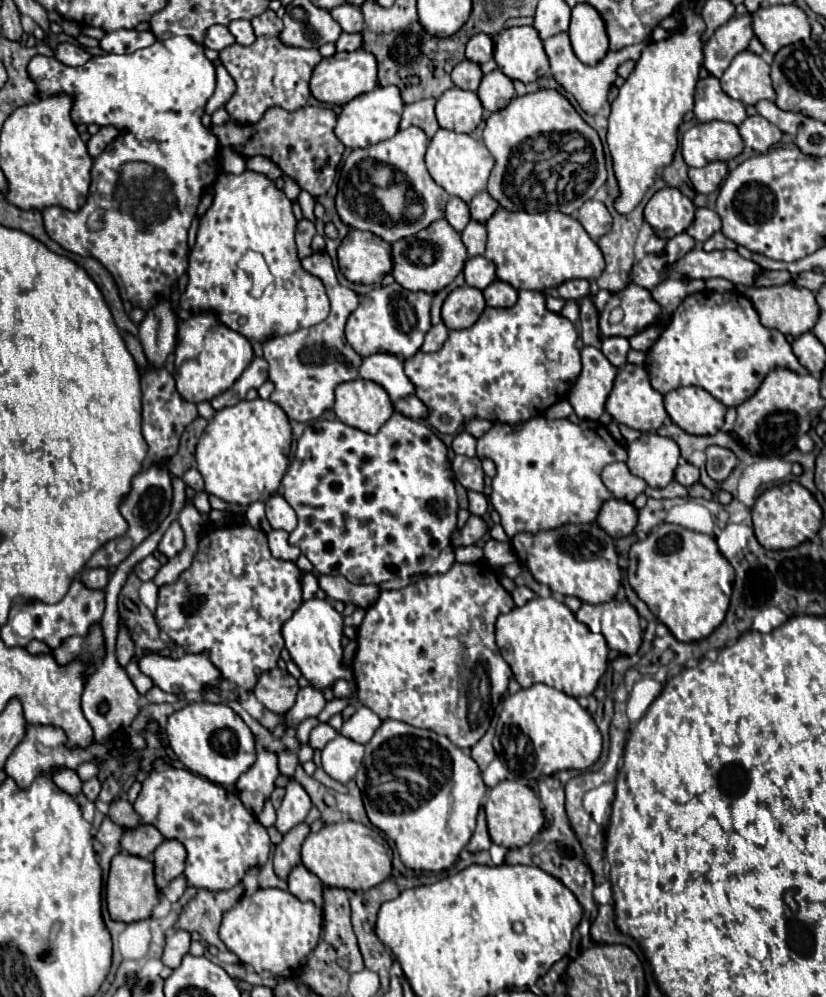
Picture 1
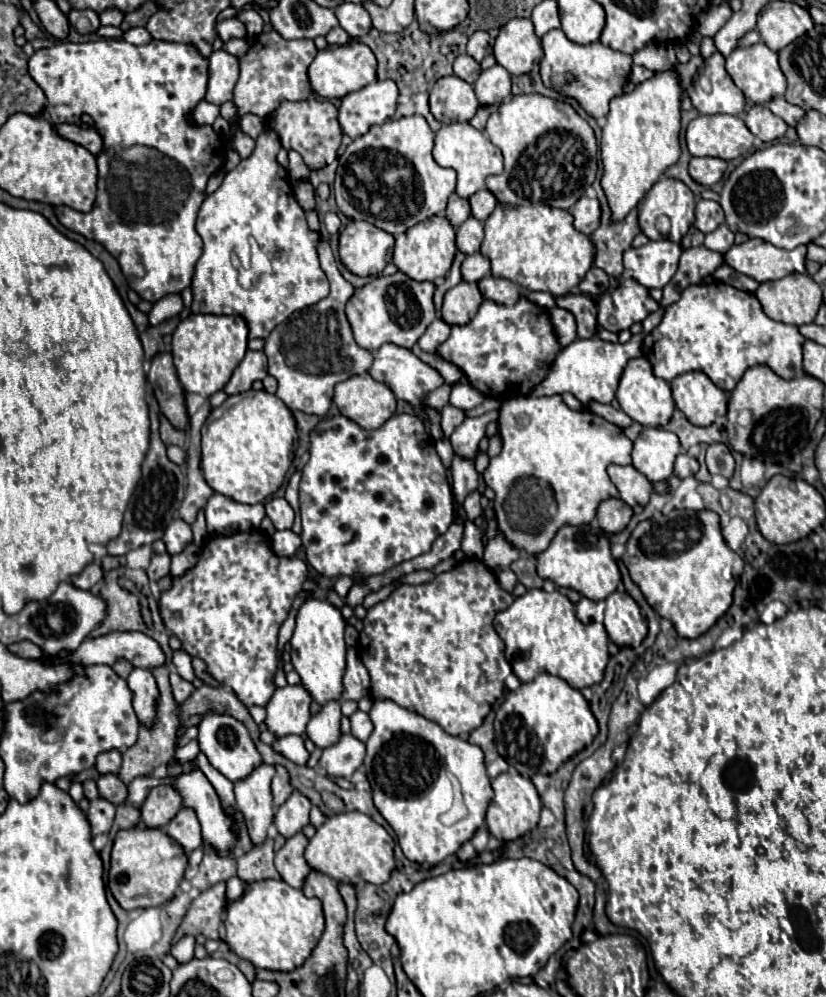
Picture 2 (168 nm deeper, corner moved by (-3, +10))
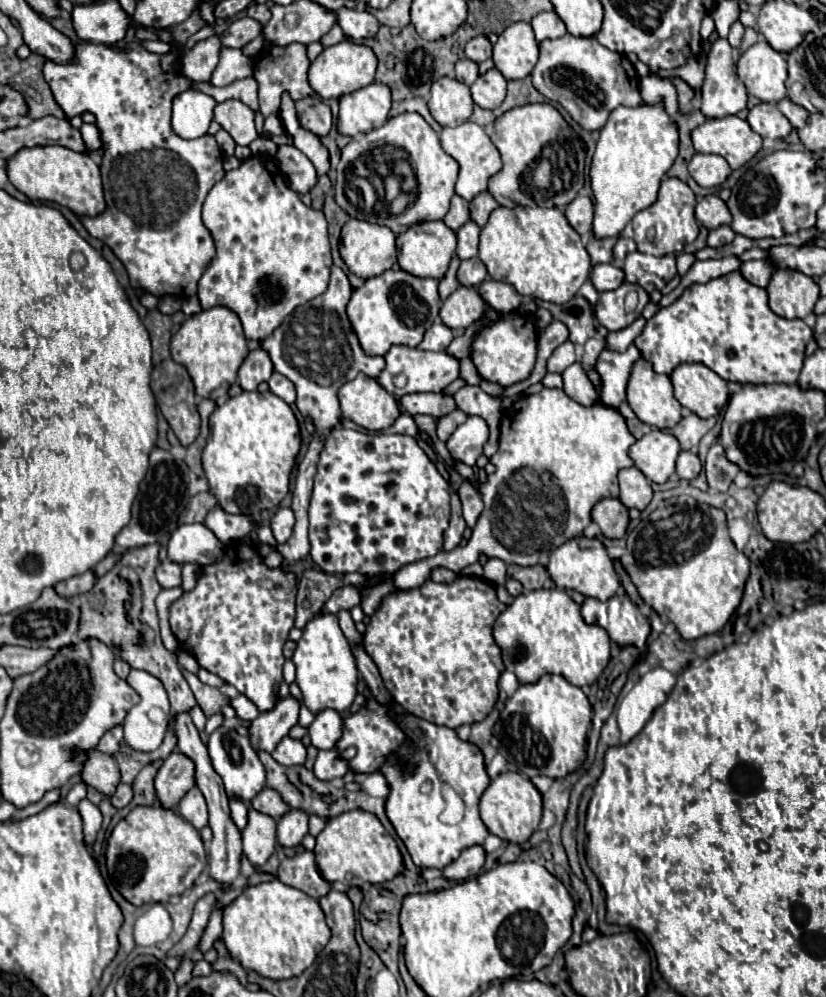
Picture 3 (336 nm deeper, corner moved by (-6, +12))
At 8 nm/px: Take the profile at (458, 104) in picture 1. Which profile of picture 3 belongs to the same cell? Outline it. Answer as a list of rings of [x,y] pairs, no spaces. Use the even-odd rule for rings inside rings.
[[[442,78],[432,84],[428,108],[440,126],[458,126],[470,118],[474,100],[466,84],[454,78]]]

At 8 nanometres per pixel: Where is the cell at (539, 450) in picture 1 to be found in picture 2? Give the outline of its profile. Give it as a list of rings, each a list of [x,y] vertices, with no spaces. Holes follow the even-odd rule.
[[[541,396],[541,398],[513,398],[499,406],[499,436],[503,450],[499,456],[491,458],[489,468],[483,478],[485,484],[495,492],[495,518],[499,530],[505,538],[519,550],[537,554],[545,550],[563,524],[579,526],[595,518],[597,506],[605,498],[615,498],[619,492],[607,476],[609,464],[631,464],[633,442],[623,434],[623,430],[591,410],[571,410],[565,406],[561,396]]]

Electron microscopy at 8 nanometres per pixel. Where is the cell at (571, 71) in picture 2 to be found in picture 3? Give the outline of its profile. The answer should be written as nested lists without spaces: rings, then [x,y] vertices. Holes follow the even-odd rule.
[[[564,34],[556,40],[540,42],[540,58],[532,70],[532,84],[542,96],[564,106],[572,120],[590,132],[602,130],[614,108],[642,104],[634,66],[626,56],[598,44],[594,36],[576,38]]]

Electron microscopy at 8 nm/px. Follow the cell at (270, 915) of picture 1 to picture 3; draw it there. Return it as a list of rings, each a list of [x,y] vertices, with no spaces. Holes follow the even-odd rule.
[[[280,880],[264,882],[258,886],[248,886],[230,906],[224,908],[222,924],[224,924],[222,940],[230,956],[238,960],[246,970],[254,970],[256,974],[270,980],[288,980],[288,978],[300,976],[330,940],[330,928],[324,922],[324,912],[318,900],[306,896],[304,892],[296,888],[282,884]]]

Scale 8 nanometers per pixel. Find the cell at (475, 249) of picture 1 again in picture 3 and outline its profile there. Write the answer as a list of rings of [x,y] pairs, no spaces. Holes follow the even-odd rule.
[[[466,222],[458,232],[458,246],[456,246],[456,254],[460,256],[460,260],[466,258],[474,258],[478,254],[478,238],[480,238],[480,226],[476,222]]]

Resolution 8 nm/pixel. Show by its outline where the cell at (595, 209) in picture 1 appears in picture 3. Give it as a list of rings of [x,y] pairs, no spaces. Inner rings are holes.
[[[578,196],[574,198],[568,206],[566,206],[566,218],[570,222],[570,226],[580,234],[580,236],[588,236],[590,228],[592,228],[592,218],[594,218],[594,204],[588,196]]]

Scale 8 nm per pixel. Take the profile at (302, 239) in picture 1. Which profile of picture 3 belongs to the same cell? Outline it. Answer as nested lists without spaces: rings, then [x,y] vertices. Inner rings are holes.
[[[292,144],[278,146],[276,162],[282,174],[286,176],[288,186],[298,194],[306,194],[316,186],[318,180],[312,162],[302,152],[298,152],[298,148],[294,148]]]

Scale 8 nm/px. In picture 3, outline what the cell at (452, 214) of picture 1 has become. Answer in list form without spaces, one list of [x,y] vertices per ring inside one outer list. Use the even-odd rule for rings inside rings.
[[[454,196],[454,198],[452,198],[452,204],[450,204],[450,210],[448,210],[448,214],[444,216],[444,224],[456,232],[456,230],[458,230],[462,224],[466,224],[468,220],[470,220],[468,202],[462,200],[460,196]]]

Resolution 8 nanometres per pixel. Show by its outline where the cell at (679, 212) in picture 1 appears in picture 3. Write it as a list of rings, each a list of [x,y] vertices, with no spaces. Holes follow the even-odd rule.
[[[666,178],[660,184],[658,200],[632,218],[634,242],[638,246],[638,252],[652,254],[652,256],[666,256],[666,254],[682,252],[686,244],[696,240],[698,230],[700,230],[694,216],[694,206],[696,206],[696,196],[690,190],[690,186],[678,178]]]

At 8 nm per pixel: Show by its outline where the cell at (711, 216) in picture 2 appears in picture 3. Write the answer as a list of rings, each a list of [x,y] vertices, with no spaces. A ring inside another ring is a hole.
[[[710,194],[698,202],[696,218],[708,230],[714,230],[718,226],[732,222],[732,214],[730,214],[728,206],[716,194]]]

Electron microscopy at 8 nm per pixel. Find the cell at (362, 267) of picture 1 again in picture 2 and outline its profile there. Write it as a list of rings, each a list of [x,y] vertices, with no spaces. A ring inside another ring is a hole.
[[[351,220],[339,234],[339,258],[357,276],[379,276],[391,260],[393,246],[395,238],[369,222]]]

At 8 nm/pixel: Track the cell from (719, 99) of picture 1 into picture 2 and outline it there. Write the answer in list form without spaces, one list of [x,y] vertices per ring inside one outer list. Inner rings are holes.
[[[715,52],[693,76],[687,96],[701,114],[741,114],[745,108],[743,92],[733,84],[725,70],[725,58]]]

